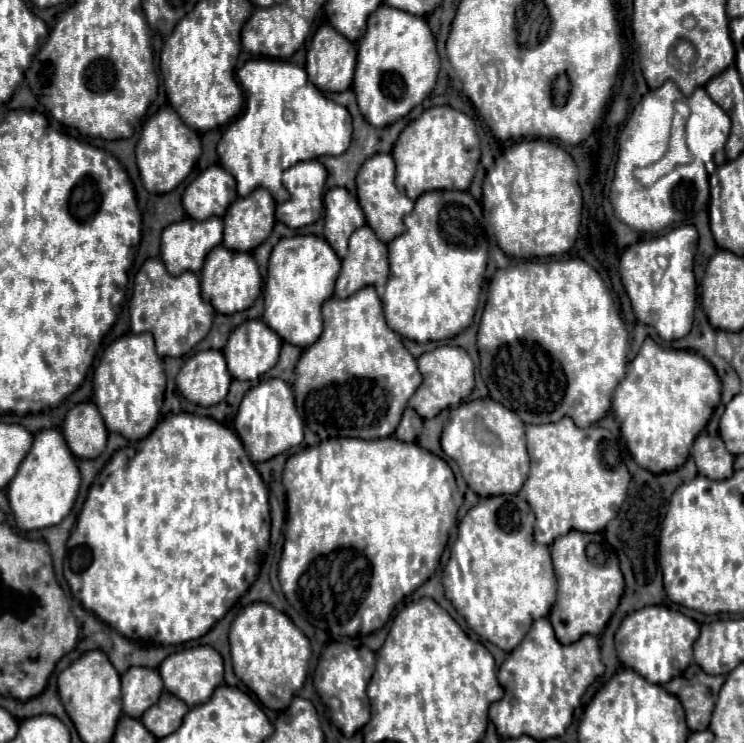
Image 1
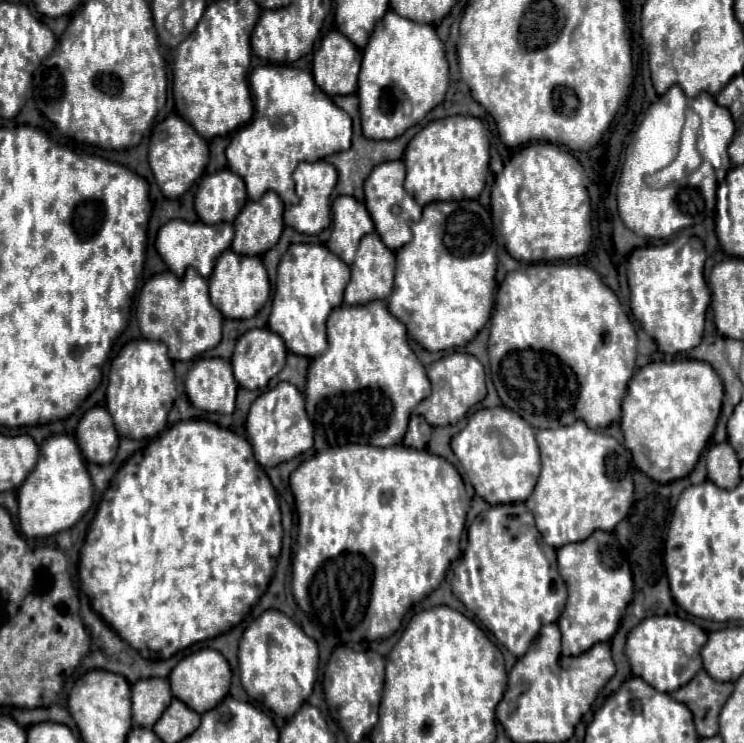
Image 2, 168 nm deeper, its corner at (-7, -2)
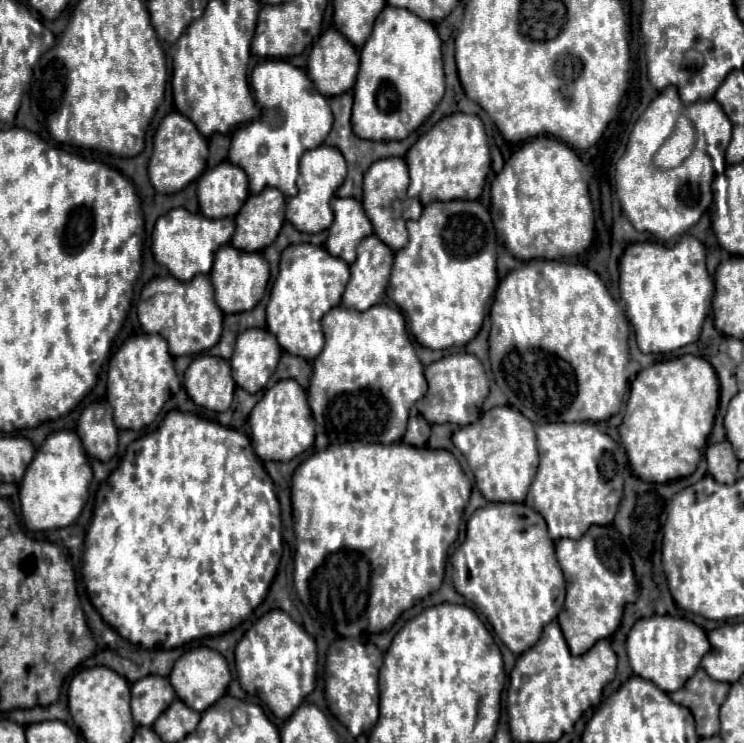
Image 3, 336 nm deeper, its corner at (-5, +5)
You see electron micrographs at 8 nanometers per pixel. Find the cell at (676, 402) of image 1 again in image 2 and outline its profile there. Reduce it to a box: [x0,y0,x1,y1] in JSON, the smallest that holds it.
[621,360,723,484]

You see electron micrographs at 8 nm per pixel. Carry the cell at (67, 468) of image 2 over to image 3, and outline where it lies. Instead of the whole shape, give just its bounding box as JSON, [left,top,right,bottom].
[19,431,91,531]

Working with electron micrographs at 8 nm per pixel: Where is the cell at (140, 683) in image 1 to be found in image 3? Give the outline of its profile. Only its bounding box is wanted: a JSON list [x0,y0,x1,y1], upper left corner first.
[131,675,175,725]

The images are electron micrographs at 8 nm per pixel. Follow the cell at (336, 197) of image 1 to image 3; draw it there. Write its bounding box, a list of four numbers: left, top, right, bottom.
[325,197,373,263]

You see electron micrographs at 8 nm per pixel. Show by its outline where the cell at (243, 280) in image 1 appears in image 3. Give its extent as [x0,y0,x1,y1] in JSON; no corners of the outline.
[209,245,269,313]

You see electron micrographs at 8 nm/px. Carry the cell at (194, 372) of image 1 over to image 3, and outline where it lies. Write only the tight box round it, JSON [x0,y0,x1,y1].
[185,355,235,411]

